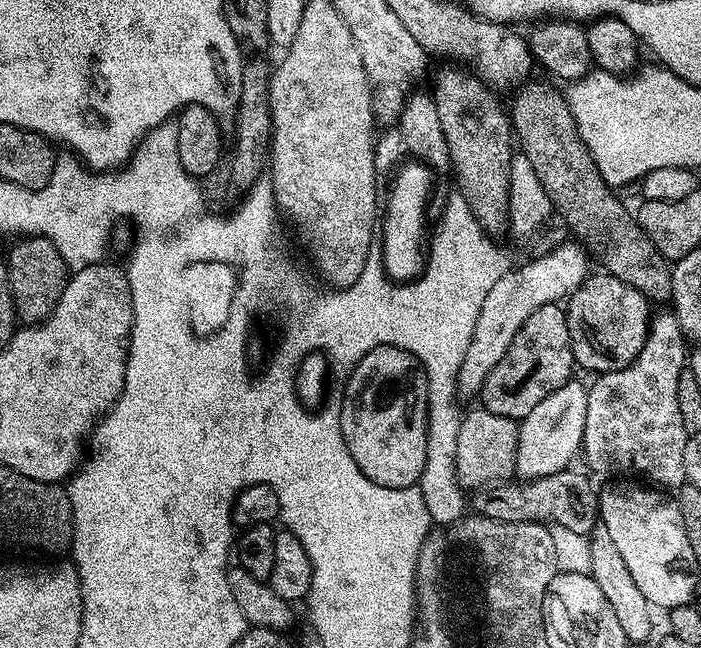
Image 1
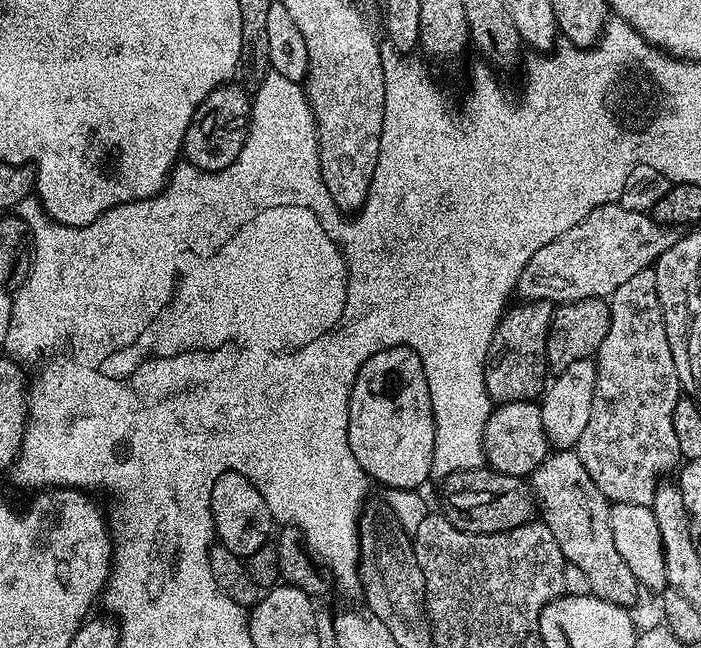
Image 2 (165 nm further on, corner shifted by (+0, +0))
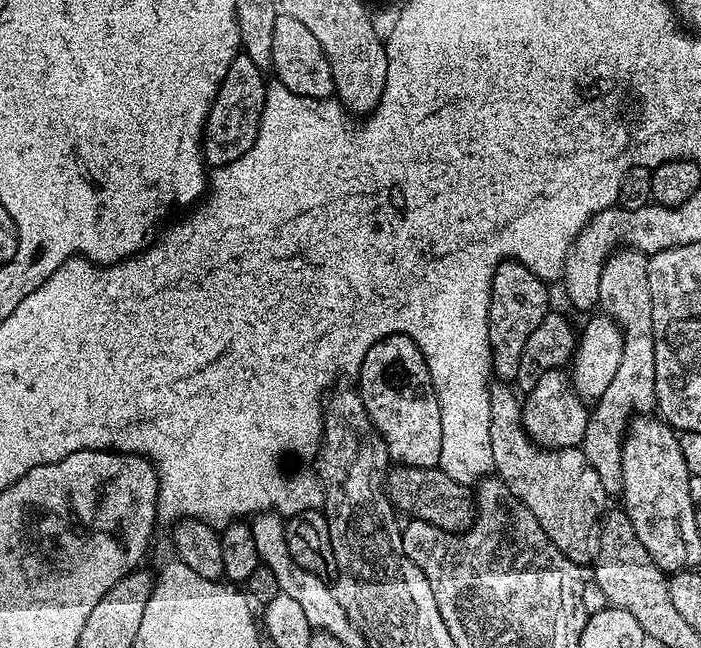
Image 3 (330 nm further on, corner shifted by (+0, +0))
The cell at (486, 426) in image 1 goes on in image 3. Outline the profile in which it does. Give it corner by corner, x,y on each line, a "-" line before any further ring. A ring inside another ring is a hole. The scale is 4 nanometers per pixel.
555,368
532,381
532,388
522,400
520,410
526,434
541,448
578,448
586,438
589,409
572,389
567,371

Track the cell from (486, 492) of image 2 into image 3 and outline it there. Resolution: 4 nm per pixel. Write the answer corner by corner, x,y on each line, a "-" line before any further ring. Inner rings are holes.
396,466
386,477
388,501
397,513
441,528
444,532
467,532
476,518
476,501
465,485
452,481
439,467
406,468

